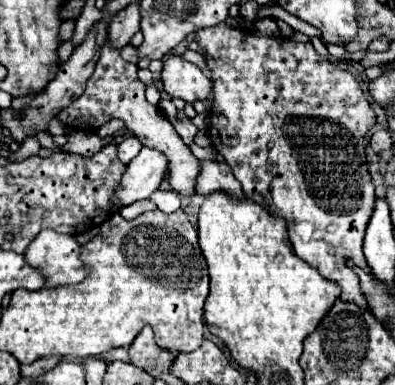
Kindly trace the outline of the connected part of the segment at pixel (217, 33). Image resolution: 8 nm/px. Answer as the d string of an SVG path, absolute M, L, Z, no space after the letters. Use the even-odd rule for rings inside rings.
M225 21L197 29L195 41L203 49L203 59L213 79L215 99L209 111L211 125L207 131L213 147L225 157L243 193L255 197L271 213L287 221L289 239L297 257L315 267L323 277L337 281L343 301L355 301L367 307L355 271L343 261L343 257L353 257L355 265L367 265L361 245L371 217L371 205L375 203L375 187L365 159L365 135L375 125L375 113L357 79L347 69L319 55L311 43L259 37L251 29L239 29Z

